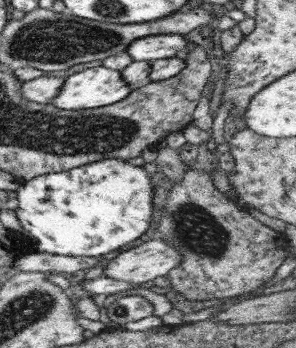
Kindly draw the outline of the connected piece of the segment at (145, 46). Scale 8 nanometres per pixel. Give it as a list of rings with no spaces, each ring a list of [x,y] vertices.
[[[182,34],[149,35],[134,39],[128,43],[124,52],[132,57],[132,61],[154,61],[168,59],[182,51],[186,46],[186,39]]]

